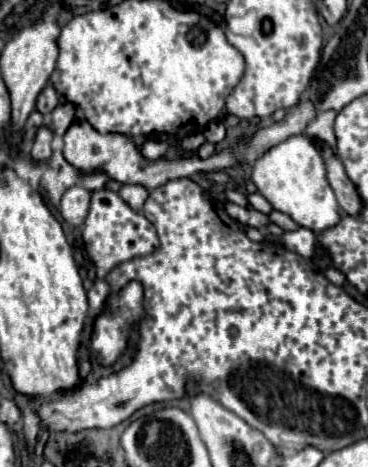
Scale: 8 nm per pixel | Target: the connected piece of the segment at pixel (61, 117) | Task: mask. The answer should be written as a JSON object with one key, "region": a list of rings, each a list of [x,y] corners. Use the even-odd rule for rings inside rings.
{"region":[[[64,102],[64,104],[58,104],[56,110],[52,112],[52,128],[56,134],[64,134],[70,124],[74,122],[76,118],[76,106],[72,102]]]}

